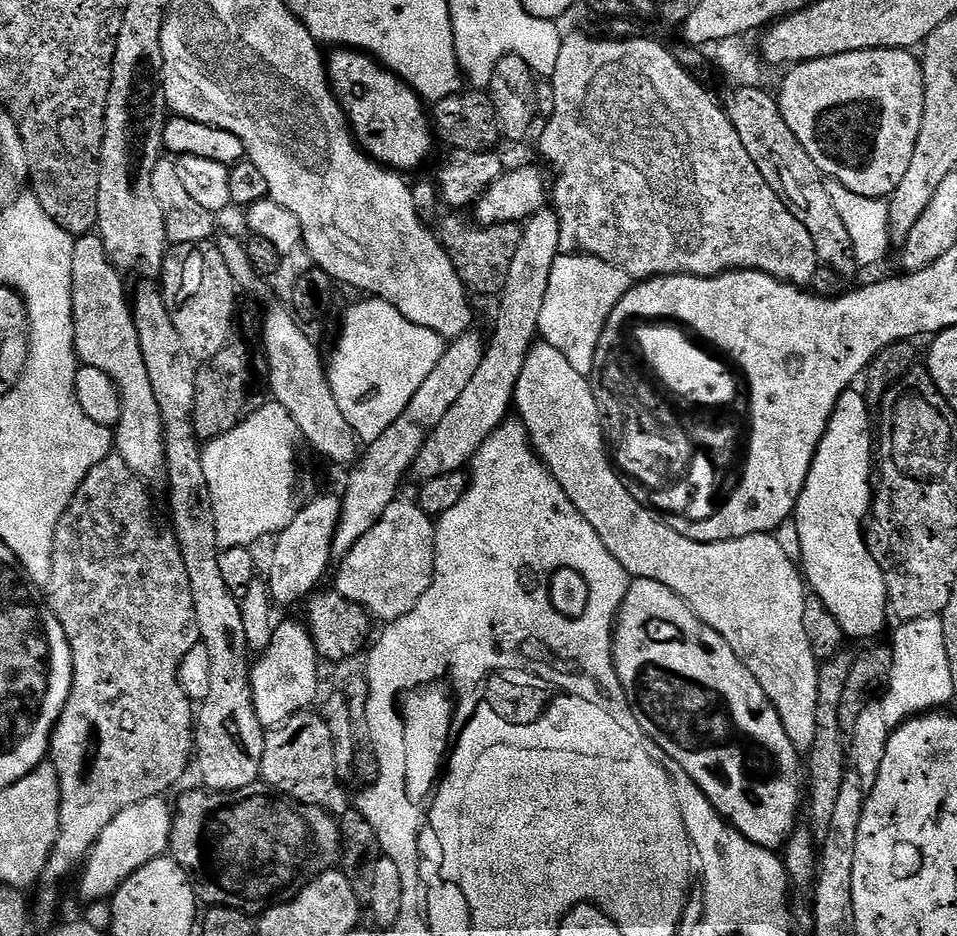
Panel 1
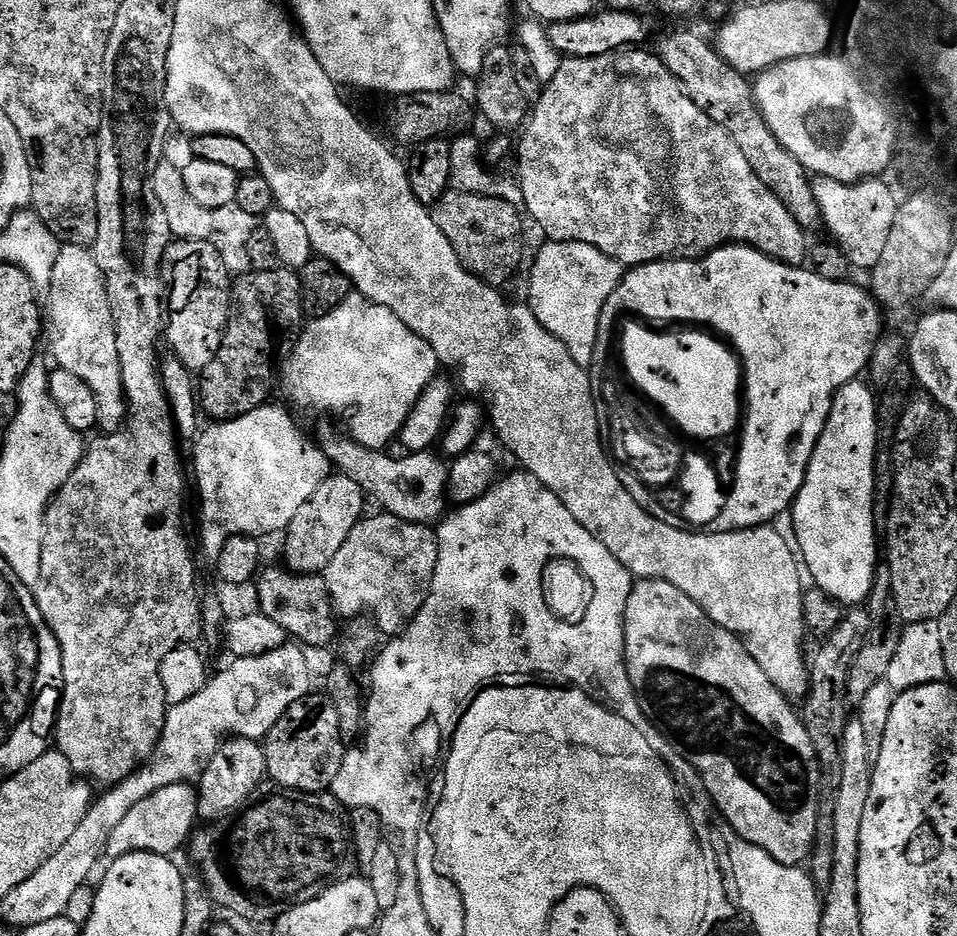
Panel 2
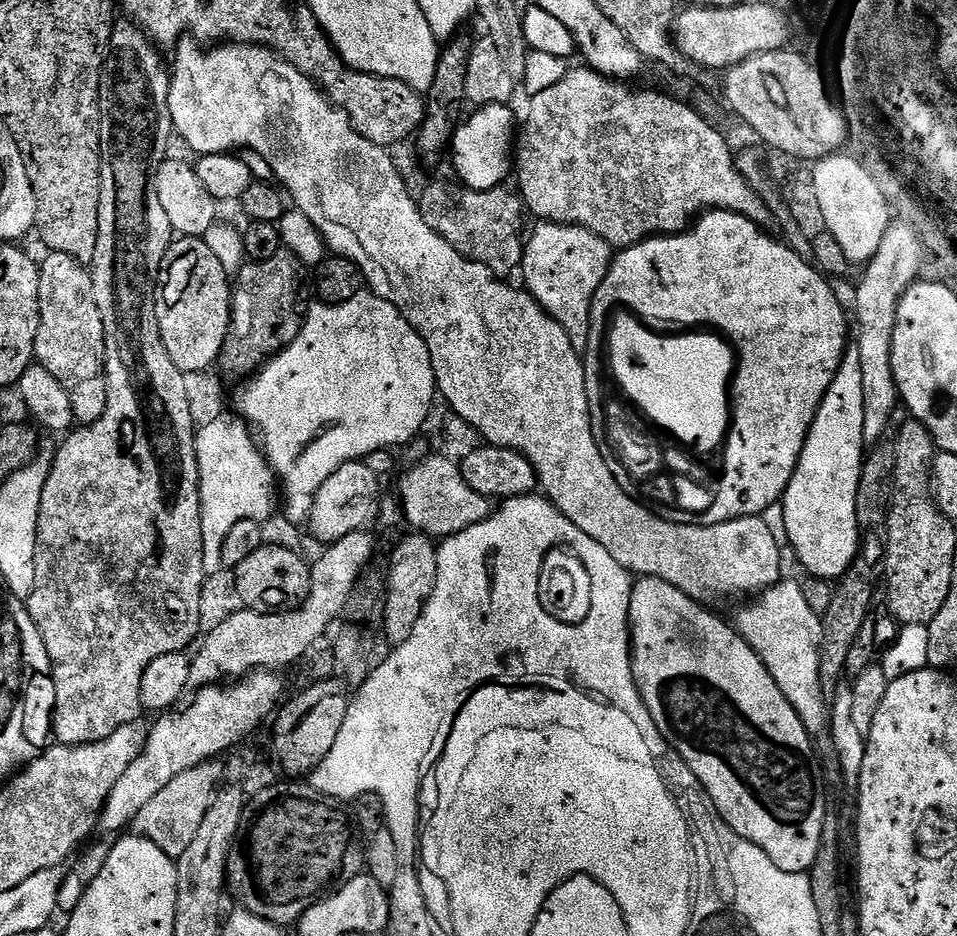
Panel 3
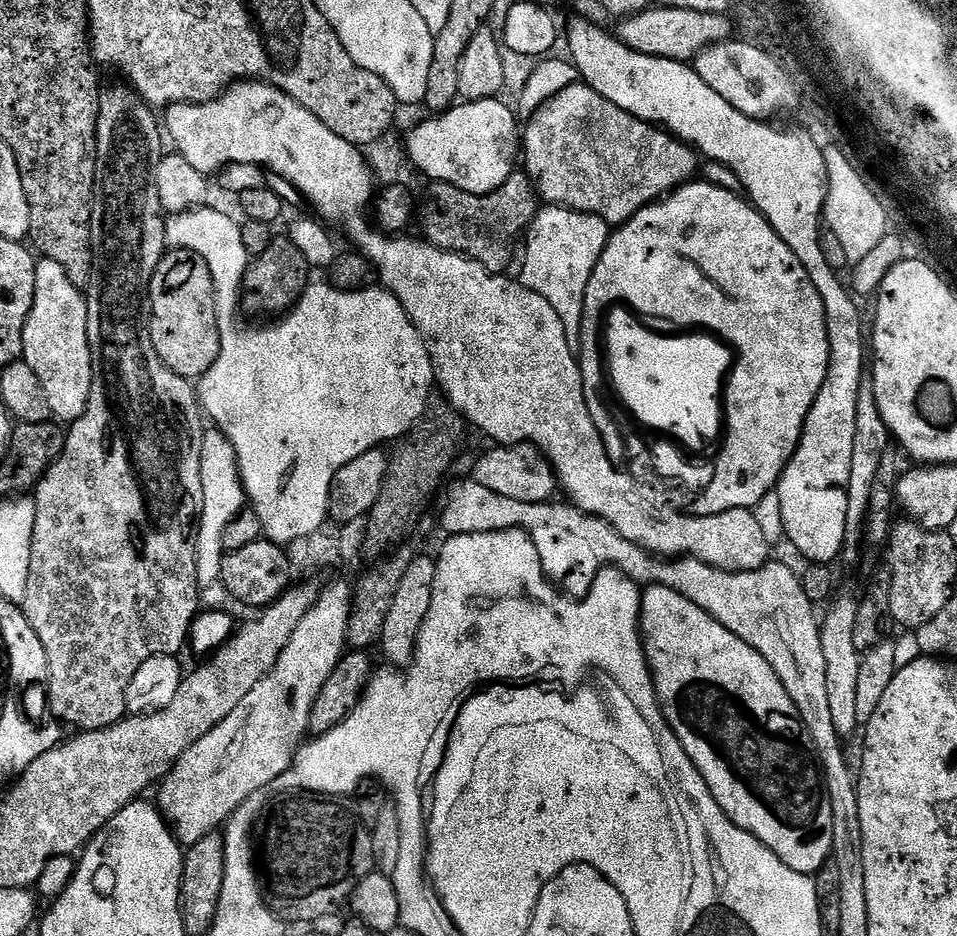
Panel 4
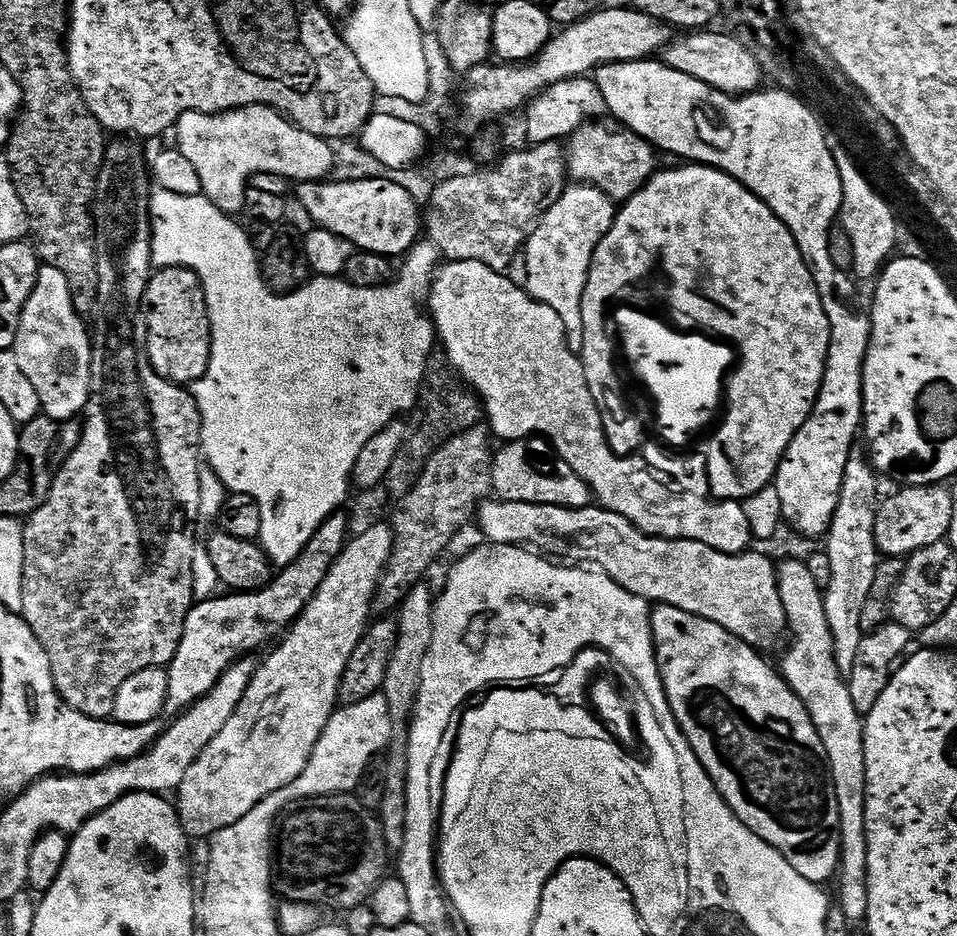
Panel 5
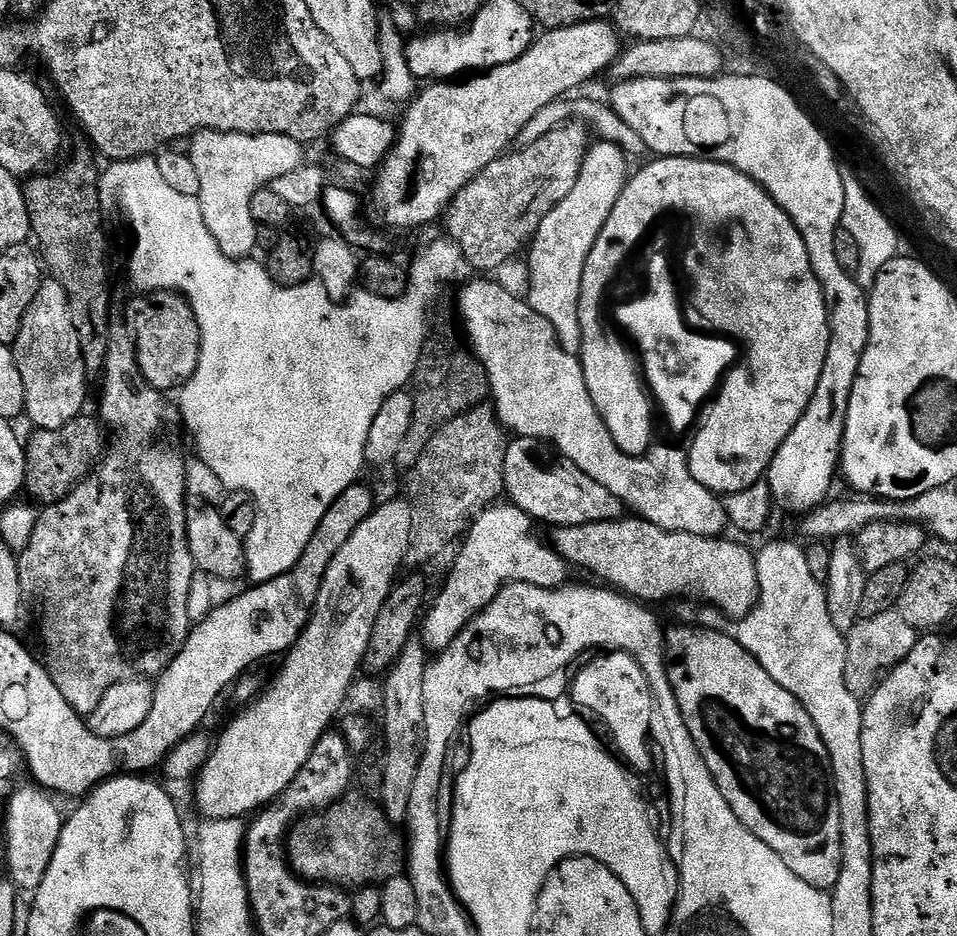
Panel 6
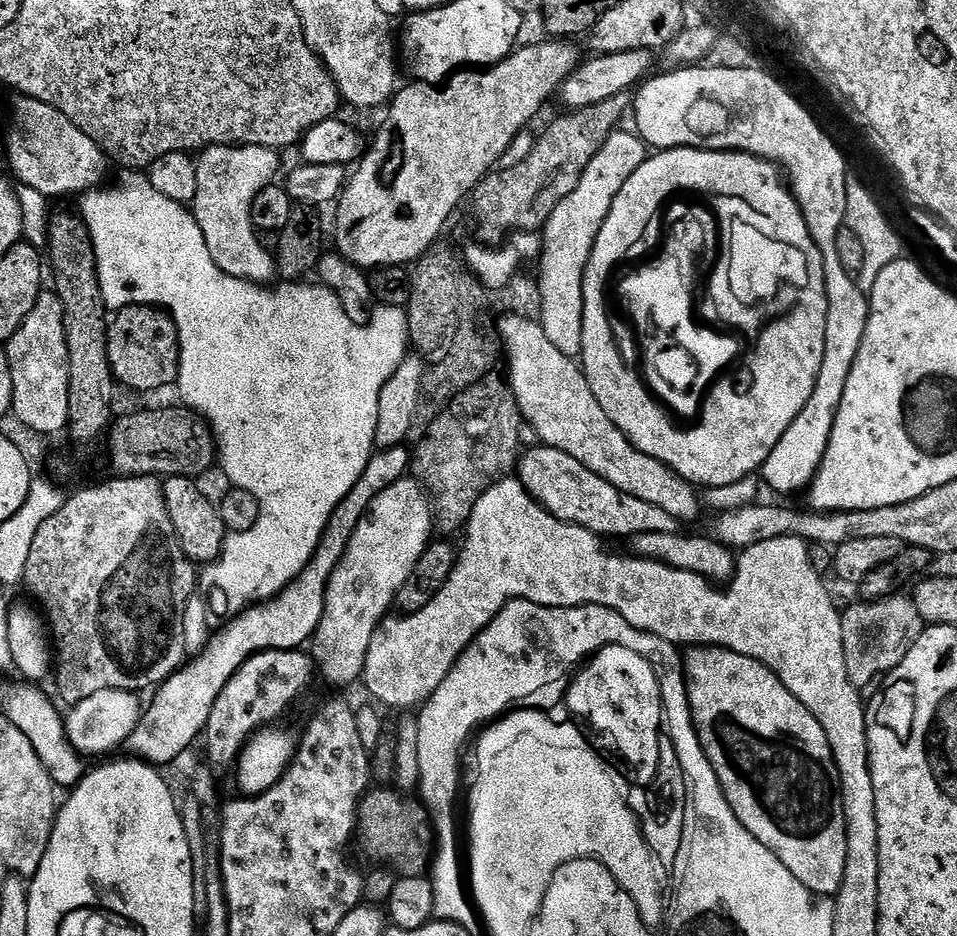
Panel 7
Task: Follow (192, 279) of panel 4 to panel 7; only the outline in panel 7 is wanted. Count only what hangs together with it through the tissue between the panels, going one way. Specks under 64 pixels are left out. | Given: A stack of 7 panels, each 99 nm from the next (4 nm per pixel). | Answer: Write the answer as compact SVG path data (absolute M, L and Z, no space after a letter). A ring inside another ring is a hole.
M150 304L119 309L108 325L108 361L113 381L136 392L156 392L167 384L175 385L180 373L180 339L176 323L167 312Z

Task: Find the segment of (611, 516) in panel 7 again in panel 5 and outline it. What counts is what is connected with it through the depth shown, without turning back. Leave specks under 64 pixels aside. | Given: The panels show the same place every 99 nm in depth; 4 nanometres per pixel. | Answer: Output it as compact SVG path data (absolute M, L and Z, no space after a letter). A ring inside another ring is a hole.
M543 438L526 440L509 440L503 445L504 449L497 451L492 457L492 492L501 501L526 502L527 504L549 504L563 508L587 508L593 503L592 490L586 481L554 451L551 444Z

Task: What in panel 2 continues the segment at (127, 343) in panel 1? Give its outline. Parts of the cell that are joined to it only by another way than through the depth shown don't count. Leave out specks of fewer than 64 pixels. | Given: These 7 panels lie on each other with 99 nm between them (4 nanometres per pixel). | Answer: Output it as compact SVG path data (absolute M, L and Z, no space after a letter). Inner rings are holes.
M64 244L58 254L58 262L54 264L52 286L47 291L46 314L52 318L52 356L59 367L82 378L96 395L100 406L96 419L99 431L107 434L119 432L129 419L128 401L124 394L122 366L118 354L118 338L114 326L114 314L110 310L110 298L106 290L106 282L102 270L96 261L96 253L91 247L83 244Z

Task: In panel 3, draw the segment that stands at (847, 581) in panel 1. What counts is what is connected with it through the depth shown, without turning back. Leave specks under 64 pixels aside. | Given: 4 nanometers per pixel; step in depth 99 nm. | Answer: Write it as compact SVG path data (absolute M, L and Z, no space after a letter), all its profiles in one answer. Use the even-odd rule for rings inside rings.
M848 350L844 353L844 361L841 362L840 368L834 374L834 382L830 382L830 390L822 398L818 414L810 426L806 446L798 458L798 466L790 478L782 501L788 544L796 551L796 556L809 577L829 582L839 581L860 554L860 527L856 503L865 455L862 373L858 353L855 350Z

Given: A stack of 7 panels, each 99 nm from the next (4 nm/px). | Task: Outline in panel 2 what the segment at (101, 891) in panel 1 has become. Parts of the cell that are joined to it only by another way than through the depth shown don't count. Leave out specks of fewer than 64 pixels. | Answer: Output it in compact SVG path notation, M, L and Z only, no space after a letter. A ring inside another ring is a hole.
M191 783L175 784L166 786L150 798L142 798L122 822L114 829L114 834L110 834L107 855L115 858L125 856L131 852L149 852L169 858L175 857L175 852L180 847L189 843L190 837L197 827L198 817L196 814L196 801L198 792Z

